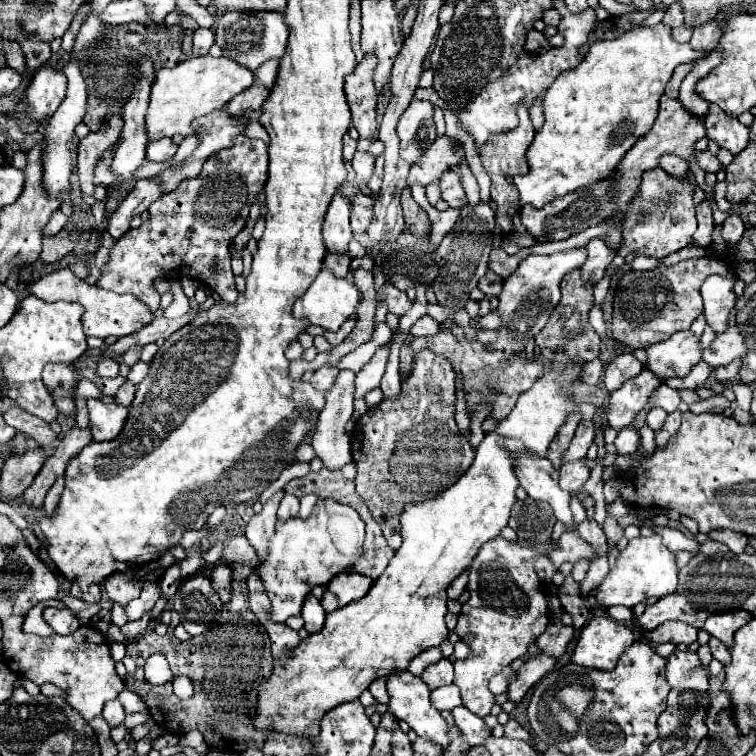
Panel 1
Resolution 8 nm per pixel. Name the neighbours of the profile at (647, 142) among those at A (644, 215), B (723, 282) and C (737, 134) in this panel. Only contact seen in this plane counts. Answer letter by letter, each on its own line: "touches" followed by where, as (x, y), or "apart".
A: touches (641, 179)
B: apart
C: touches (704, 126)

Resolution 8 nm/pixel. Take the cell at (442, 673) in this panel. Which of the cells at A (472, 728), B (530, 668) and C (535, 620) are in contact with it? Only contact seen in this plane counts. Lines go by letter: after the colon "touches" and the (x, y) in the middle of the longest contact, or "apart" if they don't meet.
A: apart
B: apart
C: touches (453, 673)

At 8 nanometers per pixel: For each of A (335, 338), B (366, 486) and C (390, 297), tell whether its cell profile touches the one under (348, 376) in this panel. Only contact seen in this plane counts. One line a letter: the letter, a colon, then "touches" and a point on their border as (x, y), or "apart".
A: apart
B: touches (351, 448)
C: apart

